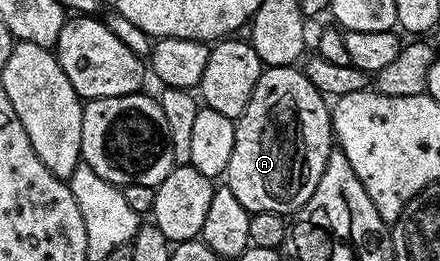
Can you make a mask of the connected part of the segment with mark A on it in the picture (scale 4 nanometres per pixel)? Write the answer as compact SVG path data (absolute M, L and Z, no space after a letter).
M273 65L261 72L254 87L254 95L250 95L250 103L246 103L246 111L235 118L235 123L234 152L230 155L226 187L234 191L234 199L238 199L238 203L242 203L249 214L262 211L281 215L295 214L297 209L304 206L306 199L314 195L314 187L318 187L326 159L334 148L332 114L325 95L314 87L303 68Z

